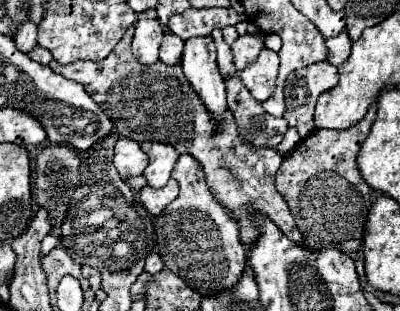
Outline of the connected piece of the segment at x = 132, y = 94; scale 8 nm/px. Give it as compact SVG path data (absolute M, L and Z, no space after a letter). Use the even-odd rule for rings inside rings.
M131 25L125 31L123 39L103 61L75 61L63 67L53 59L49 67L55 73L81 83L93 97L93 101L111 117L115 129L119 131L119 137L127 137L137 143L159 141L175 147L177 153L193 155L205 169L207 185L211 187L215 199L235 217L239 225L239 239L245 247L251 247L259 237L259 229L249 219L251 211L265 215L283 231L283 235L287 235L297 245L307 247L285 199L275 191L275 173L279 171L283 161L277 149L255 151L253 147L241 143L231 111L225 111L219 121L215 121L207 113L207 107L203 105L199 95L187 83L179 63L139 63L131 51L133 33L135 27Z

